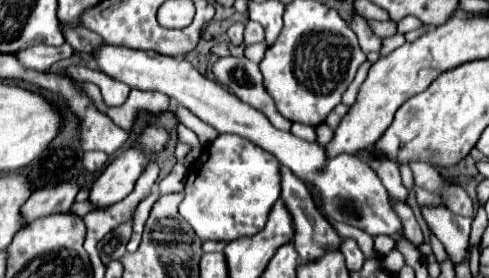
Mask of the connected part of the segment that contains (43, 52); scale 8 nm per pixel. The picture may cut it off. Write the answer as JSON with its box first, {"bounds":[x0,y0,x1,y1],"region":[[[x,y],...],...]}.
{"bounds":[16,43,74,71],"region":[[[64,43],[60,47],[34,45],[34,47],[28,47],[20,53],[16,53],[16,55],[24,63],[24,67],[32,67],[36,71],[48,71],[54,63],[72,57],[72,53],[74,53],[74,49],[68,43]]]}

